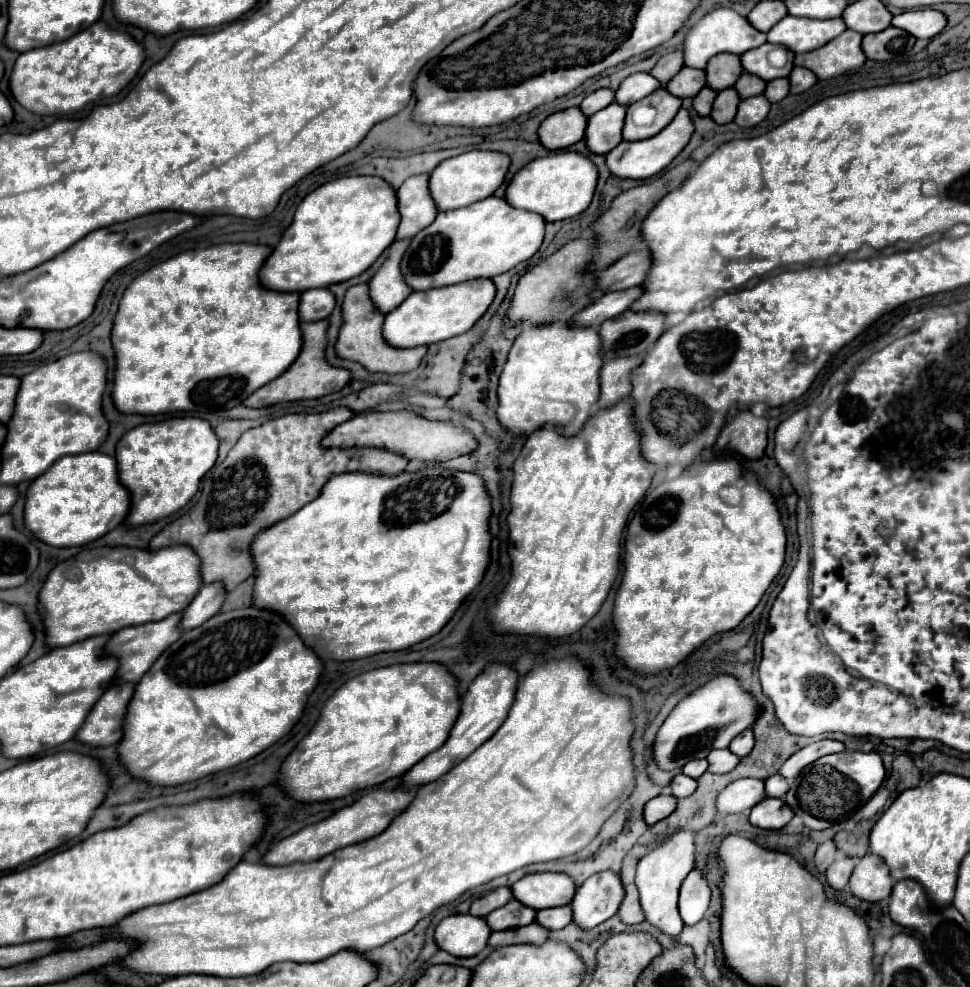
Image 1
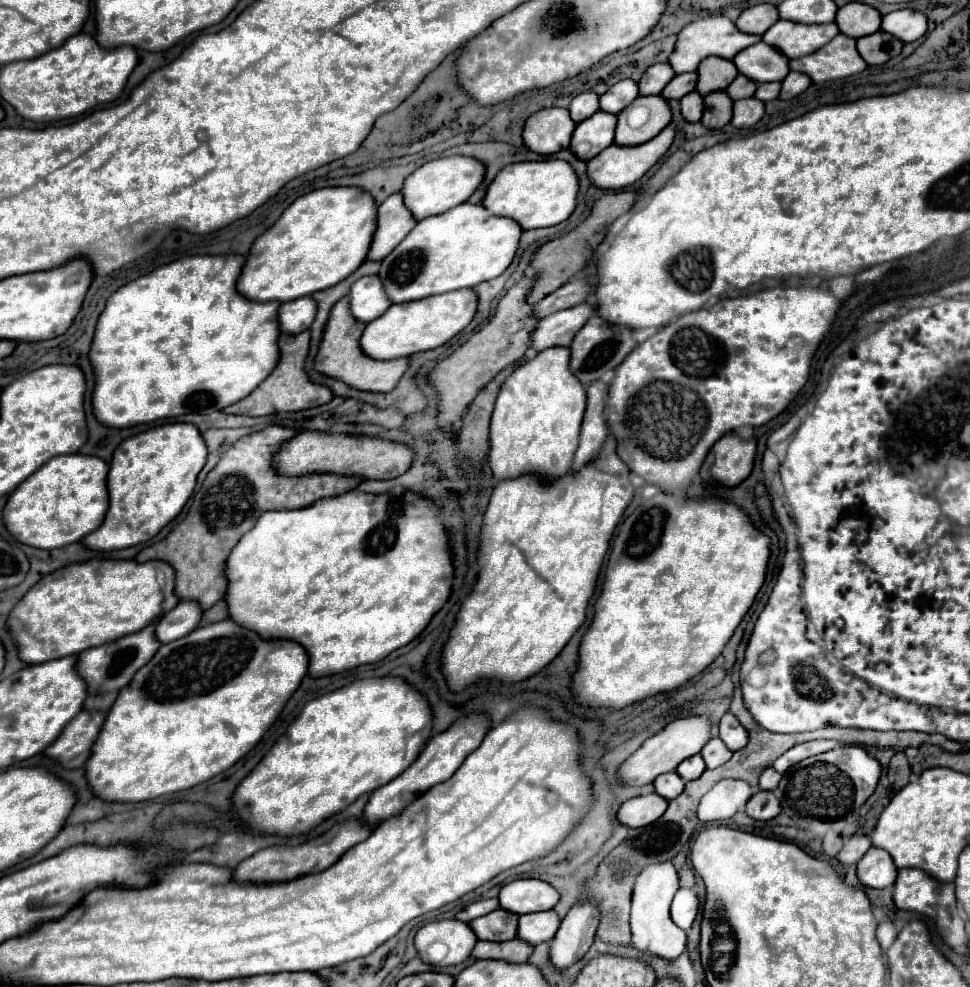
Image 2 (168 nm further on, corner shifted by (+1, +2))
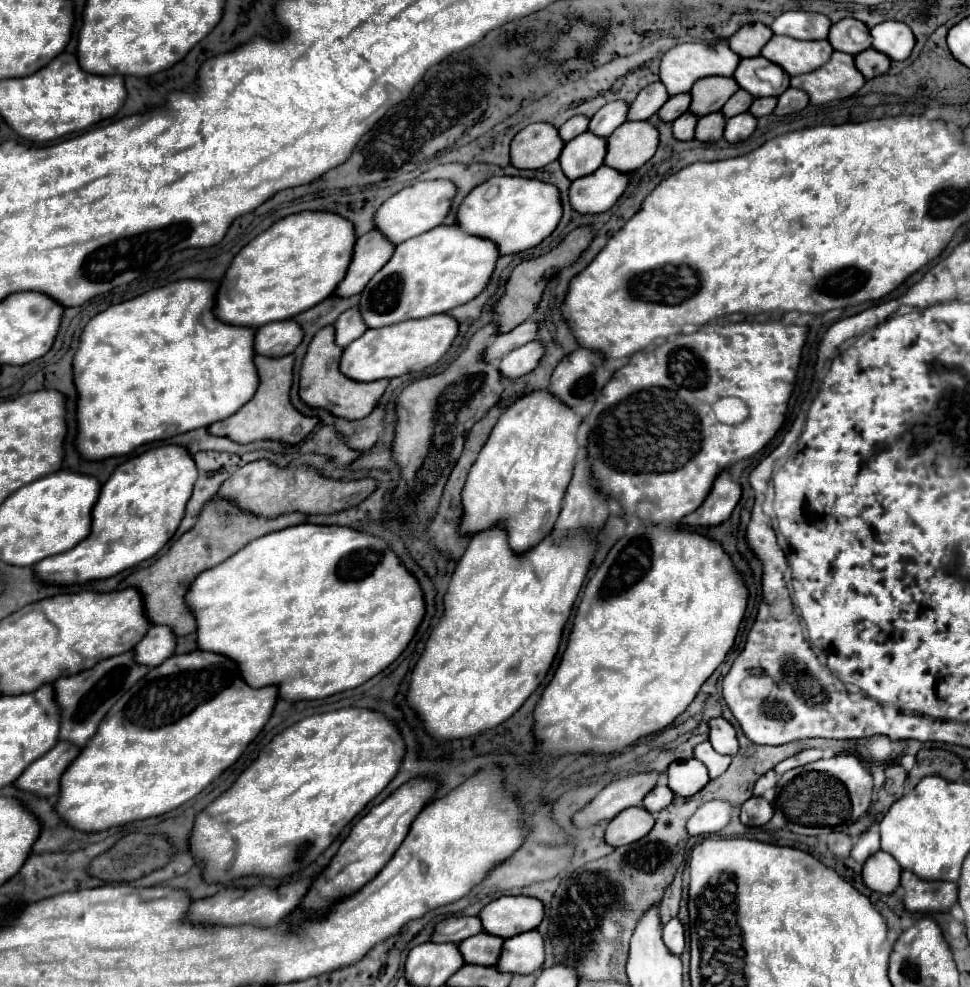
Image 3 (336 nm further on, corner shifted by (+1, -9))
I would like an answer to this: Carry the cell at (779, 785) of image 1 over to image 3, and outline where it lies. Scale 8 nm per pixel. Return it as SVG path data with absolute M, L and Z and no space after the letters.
M771 770L771 772L767 772L767 774L763 774L759 780L757 780L757 784L755 784L755 796L763 796L763 792L767 790L767 788L775 788L775 784L777 784L777 774Z

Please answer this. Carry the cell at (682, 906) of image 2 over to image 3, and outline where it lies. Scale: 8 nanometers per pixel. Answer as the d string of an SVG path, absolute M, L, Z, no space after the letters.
M673 918L673 920L669 920L663 926L663 940L665 940L665 944L667 944L667 948L671 952L675 952L675 954L683 952L683 946L685 946L685 928L683 928L679 918Z

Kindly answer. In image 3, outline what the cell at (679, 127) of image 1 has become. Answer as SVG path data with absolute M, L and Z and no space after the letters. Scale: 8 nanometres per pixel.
M603 164L593 174L571 182L571 190L569 190L571 206L581 214L605 212L621 198L629 182L631 182L631 174L613 170Z

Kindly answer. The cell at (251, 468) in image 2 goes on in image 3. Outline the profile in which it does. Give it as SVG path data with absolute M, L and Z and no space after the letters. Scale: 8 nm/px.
M213 496L201 510L195 526L185 532L161 558L157 558L151 566L135 570L129 574L119 588L135 586L141 590L145 600L145 610L151 624L169 624L177 636L185 636L197 628L195 614L185 604L185 594L193 580L207 568L213 568L233 556L237 550L247 546L251 540L265 536L273 530L281 530L285 526L295 526L305 522L309 516L303 512L289 512L277 518L257 516L253 512L241 510L233 500L223 500L221 496Z

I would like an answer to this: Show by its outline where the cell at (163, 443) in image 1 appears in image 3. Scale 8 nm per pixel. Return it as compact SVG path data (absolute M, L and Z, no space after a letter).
M177 444L149 448L147 452L125 460L113 470L101 488L99 500L93 508L91 534L73 550L41 560L35 566L37 576L43 582L53 584L85 584L115 576L153 558L181 524L195 480L195 460L187 448Z

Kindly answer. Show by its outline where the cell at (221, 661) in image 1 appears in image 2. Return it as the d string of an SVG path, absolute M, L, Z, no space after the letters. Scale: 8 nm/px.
M229 619L219 621L219 623L211 623L211 625L205 625L205 627L197 627L193 633L189 633L181 639L161 645L157 649L157 653L153 655L153 659L143 669L139 669L135 673L133 681L125 689L121 689L117 701L107 711L107 719L103 723L103 729L101 729L97 741L93 743L89 761L85 761L85 777L87 777L87 783L89 783L91 791L103 801L139 803L139 801L155 799L155 797L161 797L161 795L191 789L199 783L209 781L211 777L227 771L233 763L237 763L243 755L247 755L259 743L259 739L269 731L269 727L279 717L283 705L287 703L287 699L295 693L295 689L301 685L301 679L307 675L307 665L309 665L309 657L299 643L293 643L293 641L265 641L257 633L239 627L237 623L233 623Z

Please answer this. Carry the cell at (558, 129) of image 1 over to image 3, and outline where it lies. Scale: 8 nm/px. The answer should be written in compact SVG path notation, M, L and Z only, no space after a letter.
M529 124L511 142L511 164L527 170L543 168L561 156L563 146L565 142L553 124Z

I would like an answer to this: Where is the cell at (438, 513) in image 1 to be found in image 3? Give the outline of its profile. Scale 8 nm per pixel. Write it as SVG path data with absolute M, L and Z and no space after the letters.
M297 524L283 530L269 532L253 542L249 542L245 548L241 548L237 554L233 554L229 560L221 562L215 568L209 568L197 576L197 582L193 582L193 588L189 588L189 608L197 612L197 632L199 632L199 648L213 648L213 652L225 652L225 656L233 656L237 660L241 674L245 676L245 682L251 688L261 688L269 684L279 686L279 696L285 700L317 700L327 698L331 694L351 690L385 670L393 660L399 658L399 654L407 648L407 644L417 634L417 628L423 622L425 616L425 594L415 578L413 572L409 572L401 558L393 552L391 544L379 536L373 536L363 530L355 530L349 526L317 526L317 524Z

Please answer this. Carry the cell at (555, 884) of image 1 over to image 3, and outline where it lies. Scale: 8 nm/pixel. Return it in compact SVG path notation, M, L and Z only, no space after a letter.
M501 896L487 904L479 916L485 930L509 938L535 930L545 918L545 906L541 900L531 896Z

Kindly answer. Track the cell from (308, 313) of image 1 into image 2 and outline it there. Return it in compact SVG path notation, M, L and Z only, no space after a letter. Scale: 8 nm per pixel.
M301 297L289 303L281 303L277 321L279 321L279 331L287 335L297 335L301 331L307 331L315 319L317 313L317 303L311 297Z

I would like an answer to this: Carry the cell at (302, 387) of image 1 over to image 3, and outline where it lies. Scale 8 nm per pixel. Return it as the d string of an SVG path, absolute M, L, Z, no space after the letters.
M289 354L289 356L283 356L283 358L255 356L255 366L257 366L259 378L261 378L255 396L233 416L211 424L209 432L215 434L215 436L227 436L227 438L231 438L239 444L247 444L247 442L263 440L263 438L295 444L301 438L305 438L317 426L319 420L315 416L301 414L291 402L293 364L295 364L295 354Z

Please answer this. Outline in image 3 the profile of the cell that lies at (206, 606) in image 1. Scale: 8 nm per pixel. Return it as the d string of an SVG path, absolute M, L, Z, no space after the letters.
M151 626L147 636L135 646L135 656L145 666L157 666L173 656L177 646L177 636L173 636L173 628Z

